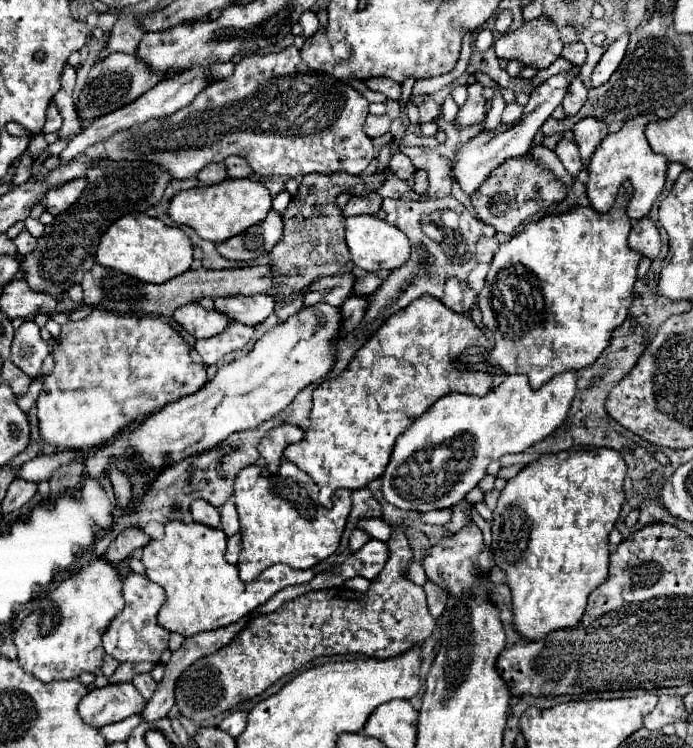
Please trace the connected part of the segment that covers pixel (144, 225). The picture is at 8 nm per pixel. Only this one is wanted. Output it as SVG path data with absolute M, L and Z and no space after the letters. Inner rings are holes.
M126 214L116 220L100 238L96 250L98 264L126 272L142 282L166 282L182 272L186 272L192 264L192 244L190 238L178 226L166 226L158 218L150 218L146 214Z

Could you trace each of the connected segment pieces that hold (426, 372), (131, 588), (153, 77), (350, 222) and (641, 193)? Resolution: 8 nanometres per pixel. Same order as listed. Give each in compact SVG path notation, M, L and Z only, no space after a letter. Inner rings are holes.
M420 296L402 312L390 316L390 320L386 320L386 324L382 324L382 328L378 328L378 332L374 332L374 336L370 336L370 340L366 340L366 344L356 352L342 374L316 386L310 428L300 442L290 444L284 450L284 456L308 476L312 476L320 488L320 502L324 506L328 506L332 492L338 488L364 488L384 474L398 436L410 428L410 424L422 416L438 398L450 392L484 396L492 390L492 372L458 370L452 362L454 354L450 354L450 350L458 350L460 356L464 348L478 346L479 343L488 343L486 332L482 332L470 316L450 310L434 296Z
M128 574L128 578L124 580L126 606L112 620L112 624L106 628L104 638L102 638L106 654L116 658L118 662L130 662L130 664L160 662L160 654L168 648L168 638L170 638L170 632L162 628L156 620L158 610L166 602L164 598L166 598L164 590L158 584L154 584L150 578L140 576L140 574Z
M110 52L106 58L96 60L90 68L90 76L88 76L86 86L82 88L82 94L76 104L78 120L92 122L94 118L98 118L102 114L114 112L114 110L134 102L138 96L142 96L144 92L154 88L160 80L162 80L162 74L148 72L146 66L136 56L122 54L122 52Z
M352 216L346 218L346 244L350 248L354 266L366 272L390 272L400 268L410 258L410 242L404 232L376 216Z
M654 114L650 116L636 116L636 118L630 118L624 122L624 126L614 132L614 134L608 134L602 144L596 148L592 160L590 160L590 166L588 166L588 172L590 172L590 180L586 184L588 188L588 198L590 198L590 204L592 208L596 208L598 212L608 212L614 204L614 198L618 194L618 188L624 180L630 180L632 186L634 186L634 194L630 198L630 204L628 204L628 216L632 220L640 220L642 216L646 216L654 204L654 200L660 196L660 192L664 190L664 182L666 182L666 166L668 166L668 160L662 156L662 154L656 154L646 136L644 136L644 130L650 122L656 122L658 118Z

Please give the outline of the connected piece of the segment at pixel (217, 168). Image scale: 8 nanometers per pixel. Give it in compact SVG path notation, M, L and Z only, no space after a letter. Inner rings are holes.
M218 162L218 164L210 164L206 168L202 168L202 172L198 172L196 176L200 180L202 186L210 186L210 184L218 184L218 182L224 182L228 178L228 172L226 172L226 164L224 162Z

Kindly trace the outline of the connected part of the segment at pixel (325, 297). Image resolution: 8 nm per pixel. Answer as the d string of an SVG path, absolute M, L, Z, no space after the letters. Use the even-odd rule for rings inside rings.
M344 274L344 276L324 276L322 280L316 280L304 292L304 306L314 306L318 302L342 306L342 302L352 292L354 278L356 278L354 274Z

